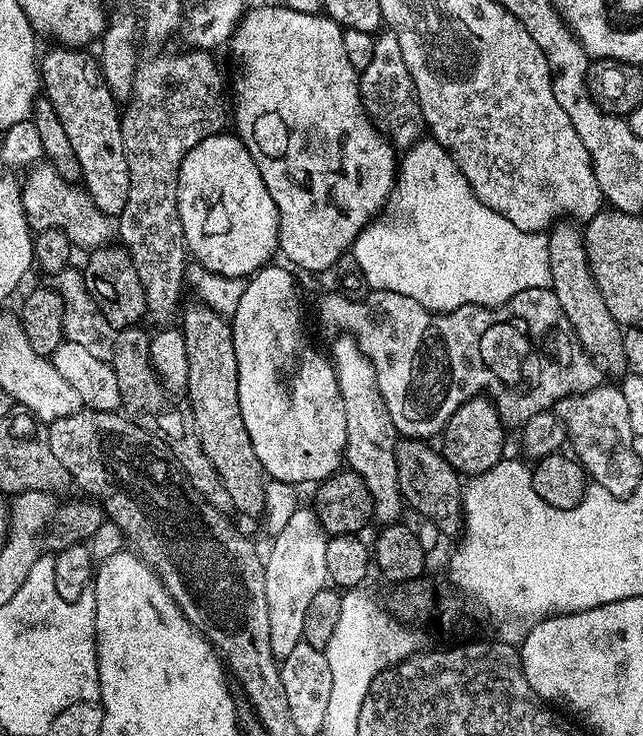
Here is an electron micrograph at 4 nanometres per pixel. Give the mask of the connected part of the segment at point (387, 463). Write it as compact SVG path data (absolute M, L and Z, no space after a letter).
M340 334L332 344L330 359L336 372L338 390L342 394L342 406L346 406L346 446L344 460L347 467L359 474L370 490L374 502L373 517L381 525L395 524L401 519L400 482L398 480L398 462L396 461L396 442L398 433L390 418L390 410L386 410L386 402L378 390L378 378L374 374L374 366L366 354L362 354L362 346L353 336Z

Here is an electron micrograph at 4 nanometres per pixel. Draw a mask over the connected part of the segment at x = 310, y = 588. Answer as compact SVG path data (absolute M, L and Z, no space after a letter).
M298 506L290 517L288 524L276 536L271 537L272 545L268 548L268 556L263 557L264 577L266 578L266 614L270 614L270 650L274 650L274 658L282 661L286 654L294 651L294 646L303 640L302 625L306 623L306 606L318 590L322 590L328 583L326 574L326 542L328 533L325 532L322 522L318 522L315 507Z

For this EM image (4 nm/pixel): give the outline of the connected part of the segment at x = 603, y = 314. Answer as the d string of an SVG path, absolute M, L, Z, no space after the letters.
M560 223L547 233L551 290L558 298L558 306L562 306L566 318L570 318L570 326L593 362L600 365L605 373L623 373L626 368L624 332L620 323L610 314L602 298L602 290L598 290L594 282L594 274L590 270L584 249L583 231L575 223Z

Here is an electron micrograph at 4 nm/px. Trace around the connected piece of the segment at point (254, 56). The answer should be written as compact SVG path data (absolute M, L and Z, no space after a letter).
M268 4L265 8L249 7L241 18L230 39L230 49L236 55L238 63L244 67L244 77L236 84L236 112L234 108L234 120L236 116L235 135L250 150L254 162L258 166L258 174L262 174L262 182L266 182L266 190L270 190L270 198L274 198L274 206L278 206L278 245L279 251L289 260L289 265L297 264L304 272L324 272L335 269L340 257L351 249L352 243L358 238L358 234L368 224L379 217L384 211L396 186L398 175L398 152L391 143L385 142L376 134L377 127L373 124L367 112L364 110L364 102L360 99L360 81L358 72L350 64L346 56L346 49L341 44L341 29L334 26L333 20L326 14L321 20L315 12L294 12L292 8L285 8Z

